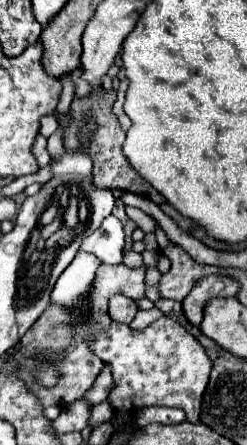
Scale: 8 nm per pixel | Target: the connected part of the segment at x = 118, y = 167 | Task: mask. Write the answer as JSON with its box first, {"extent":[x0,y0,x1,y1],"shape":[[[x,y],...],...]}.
{"extent":[63,88,165,204],"shape":[[[103,88],[91,92],[89,96],[85,96],[81,100],[75,98],[75,102],[71,104],[71,116],[69,116],[69,120],[63,122],[63,146],[65,146],[67,152],[75,152],[81,146],[79,136],[81,136],[81,130],[85,126],[83,118],[89,112],[91,120],[95,120],[95,124],[97,124],[97,130],[91,134],[89,146],[87,146],[87,154],[93,160],[93,184],[97,188],[105,188],[105,190],[133,192],[133,194],[139,194],[139,196],[145,196],[145,198],[153,200],[155,204],[163,204],[165,198],[147,180],[139,178],[139,174],[129,166],[127,158],[121,152],[121,146],[125,142],[125,132],[121,130],[121,124],[119,124],[117,116],[113,114],[113,108],[111,108],[113,102],[115,102],[115,98],[117,98],[115,90],[103,90]]]}

